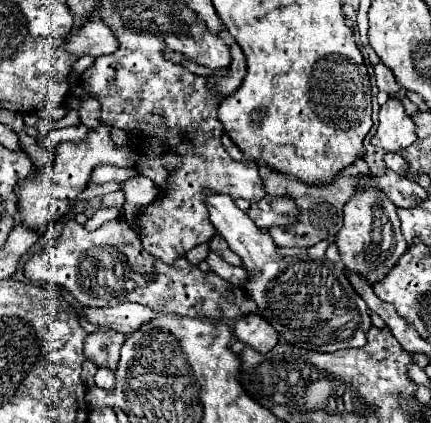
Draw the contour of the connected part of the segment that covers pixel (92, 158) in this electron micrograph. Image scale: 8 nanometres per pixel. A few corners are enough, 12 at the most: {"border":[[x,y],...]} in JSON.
{"border":[[111,125],[61,143],[53,169],[17,189],[21,223],[41,229],[71,209],[101,165],[133,167],[137,153],[113,147]]}

